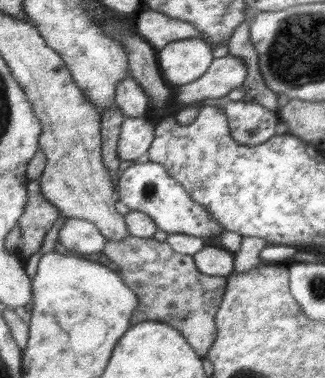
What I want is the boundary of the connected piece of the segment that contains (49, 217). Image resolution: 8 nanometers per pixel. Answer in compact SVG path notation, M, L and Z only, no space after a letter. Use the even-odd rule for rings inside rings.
M38 181L27 184L27 203L17 226L21 230L20 250L31 257L40 250L44 237L62 214L44 199Z

